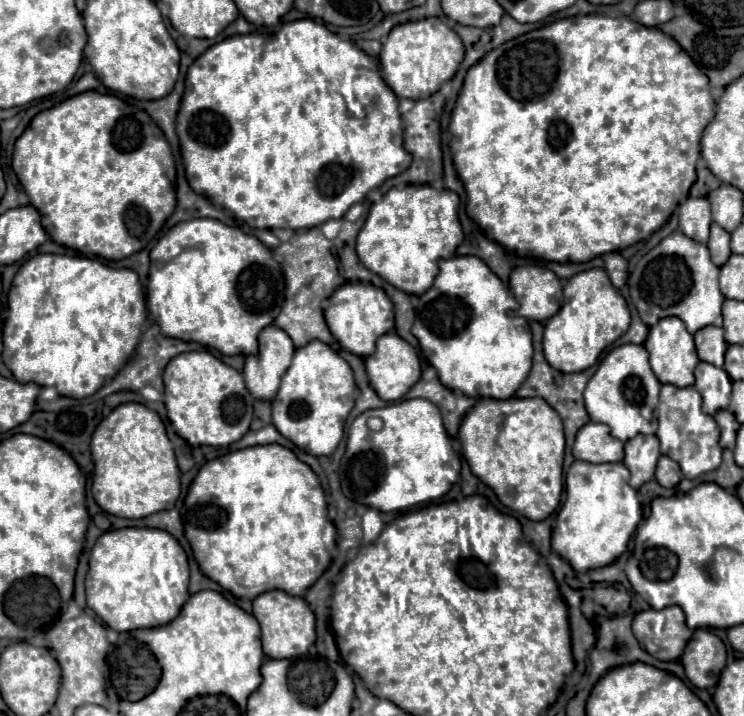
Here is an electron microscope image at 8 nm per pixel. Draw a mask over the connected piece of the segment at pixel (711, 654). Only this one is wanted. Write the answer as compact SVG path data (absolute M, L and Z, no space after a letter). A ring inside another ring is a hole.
M698 628L680 658L688 680L696 688L712 688L718 684L726 664L726 646L712 632Z

